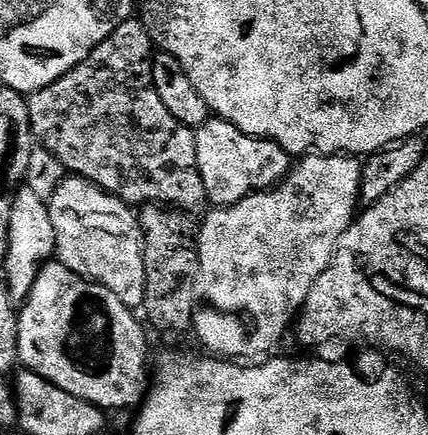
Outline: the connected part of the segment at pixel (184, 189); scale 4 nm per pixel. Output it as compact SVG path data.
M139 20L124 22L82 64L75 66L69 74L28 98L32 136L43 149L49 150L63 164L69 175L85 178L87 182L92 182L98 189L105 190L107 194L112 194L115 198L120 198L128 206L143 208L155 204L171 208L177 212L183 212L189 216L200 216L209 209L210 203L206 196L206 184L202 184L202 176L198 170L196 130L191 126L184 126L178 120L174 120L174 116L170 116L170 112L166 112L166 108L163 106L154 86L153 57L154 43L152 37L148 34L148 30L144 27L144 23Z

